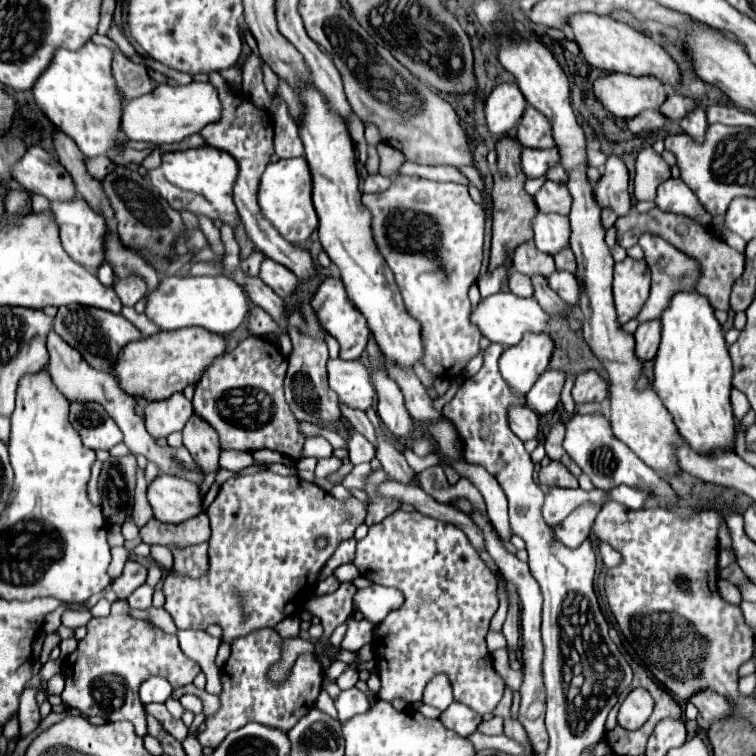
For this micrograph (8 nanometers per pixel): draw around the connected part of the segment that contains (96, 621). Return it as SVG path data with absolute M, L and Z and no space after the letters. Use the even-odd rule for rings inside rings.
M127 602L113 604L107 618L91 618L87 624L87 636L79 640L79 646L63 662L65 690L63 702L77 708L83 716L101 716L109 722L129 720L135 726L137 736L147 734L143 718L143 704L139 700L139 686L149 676L165 676L173 688L191 684L201 672L201 666L187 658L177 642L177 636L163 632L159 626L137 620L127 614Z

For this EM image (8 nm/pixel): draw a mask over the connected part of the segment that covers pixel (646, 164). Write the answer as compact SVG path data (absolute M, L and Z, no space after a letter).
M643 148L637 156L637 174L633 180L633 194L637 200L655 200L657 186L671 178L665 160L653 152L653 148Z

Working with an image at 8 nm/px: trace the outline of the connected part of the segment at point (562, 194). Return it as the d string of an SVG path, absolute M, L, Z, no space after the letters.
M545 180L541 190L533 196L539 212L559 212L559 214L569 214L571 208L571 194L565 184Z

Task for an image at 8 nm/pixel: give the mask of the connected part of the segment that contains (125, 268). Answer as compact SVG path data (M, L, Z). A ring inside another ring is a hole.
M109 228L103 248L105 248L105 258L111 264L117 278L127 278L127 276L135 274L145 280L147 294L155 292L155 288L159 286L157 270L151 264L147 264L147 260L143 260L141 256L135 256L135 252L131 248L125 248L125 244L119 240L119 236L115 234L113 228Z

